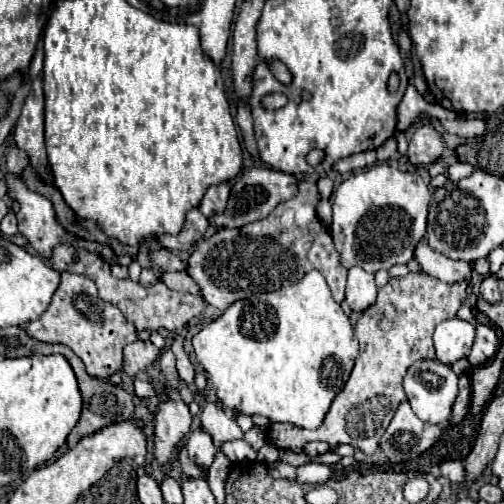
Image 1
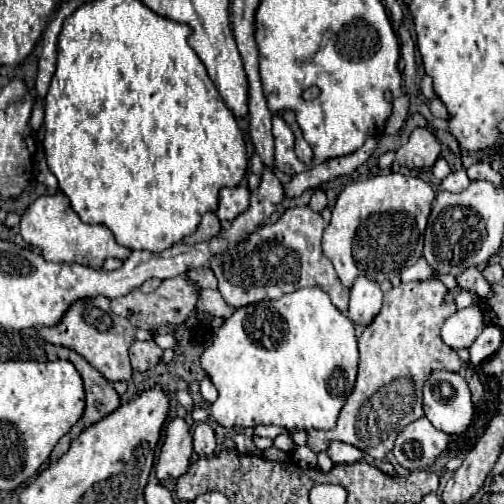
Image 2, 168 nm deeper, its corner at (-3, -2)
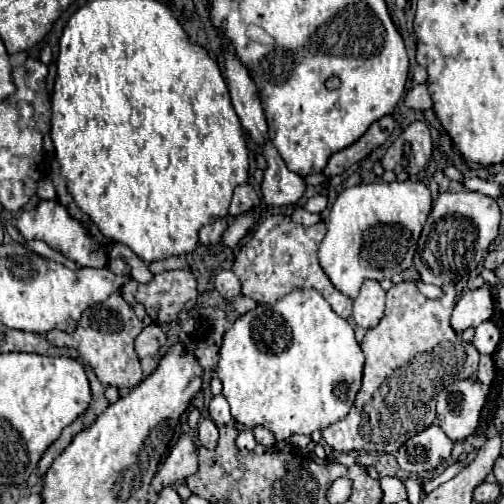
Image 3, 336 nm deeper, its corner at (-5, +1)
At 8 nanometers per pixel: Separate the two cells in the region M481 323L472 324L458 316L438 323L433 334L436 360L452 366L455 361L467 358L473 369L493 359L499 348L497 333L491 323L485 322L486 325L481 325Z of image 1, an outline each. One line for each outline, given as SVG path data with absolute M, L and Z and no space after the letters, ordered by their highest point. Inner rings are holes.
M458 316L438 323L433 334L436 360L452 366L455 361L467 358L475 336L475 324Z
M485 322L486 325L481 325L481 323L475 324L476 336L470 354L467 356L471 369L486 364L493 359L499 348L498 337L494 326L488 322Z

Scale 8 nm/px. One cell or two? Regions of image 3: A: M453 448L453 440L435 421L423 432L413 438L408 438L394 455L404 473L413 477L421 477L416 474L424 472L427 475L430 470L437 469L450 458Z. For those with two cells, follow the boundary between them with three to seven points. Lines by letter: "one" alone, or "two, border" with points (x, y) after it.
A: one

